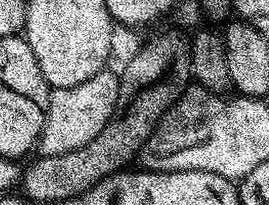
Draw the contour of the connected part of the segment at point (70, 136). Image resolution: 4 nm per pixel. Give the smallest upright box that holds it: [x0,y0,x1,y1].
[38,69,120,154]

